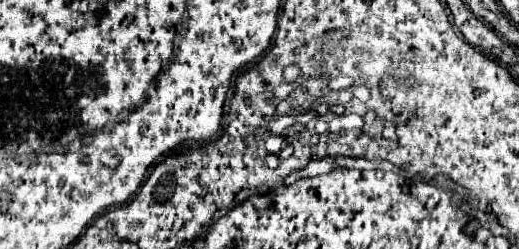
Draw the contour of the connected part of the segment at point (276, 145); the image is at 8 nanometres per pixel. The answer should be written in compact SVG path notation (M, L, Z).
M265 134L263 137L263 142L268 153L279 155L282 150L282 143L280 137L273 136L270 134Z

